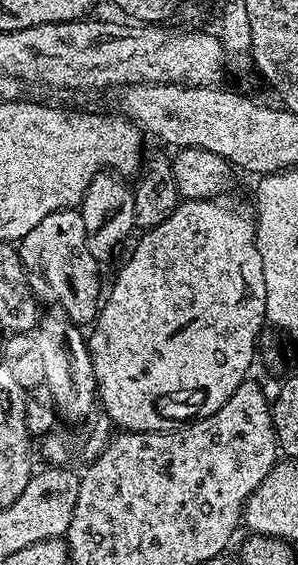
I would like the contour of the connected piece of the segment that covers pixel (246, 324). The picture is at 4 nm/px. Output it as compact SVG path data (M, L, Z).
M227 198L189 199L180 202L178 209L169 213L169 217L161 221L161 225L146 228L140 234L143 236L136 241L131 256L124 261L123 268L116 273L111 292L108 295L106 292L102 300L99 314L90 328L92 331L89 331L87 348L91 351L95 370L98 402L107 410L106 418L112 424L115 422L123 431L172 431L182 424L209 417L217 413L217 409L221 409L221 405L225 405L225 401L229 401L229 397L233 397L236 389L250 376L247 374L251 371L251 362L257 359L257 348L260 346L259 334L267 323L265 272L261 269L261 253L257 253L255 244L255 220L252 208L242 207L241 204Z

